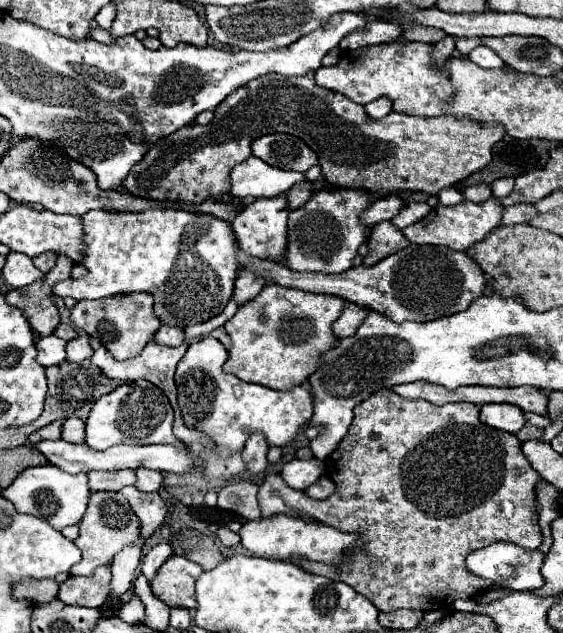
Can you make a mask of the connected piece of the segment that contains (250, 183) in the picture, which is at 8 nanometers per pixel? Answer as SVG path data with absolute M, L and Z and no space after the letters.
M249 156L245 162L237 164L231 172L231 196L235 198L273 198L291 190L297 182L305 180L303 172L287 172L269 166L261 158Z

